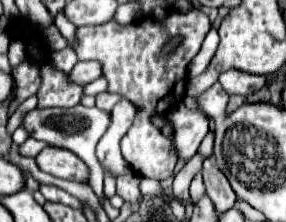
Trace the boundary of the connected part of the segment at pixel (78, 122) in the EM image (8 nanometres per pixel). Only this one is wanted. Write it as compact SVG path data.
M76 104L72 108L44 108L44 110L30 110L24 120L22 120L22 126L28 130L28 134L36 140L44 140L48 142L50 146L60 146L60 148L68 148L72 150L78 158L82 158L90 172L92 172L92 180L90 180L90 186L92 190L96 192L98 200L102 202L104 198L104 192L102 192L102 180L104 180L104 172L94 156L94 148L98 144L98 140L104 136L104 132L108 130L112 122L112 114L110 112L104 112L100 110L98 106L92 106L92 108L86 108L82 104Z

